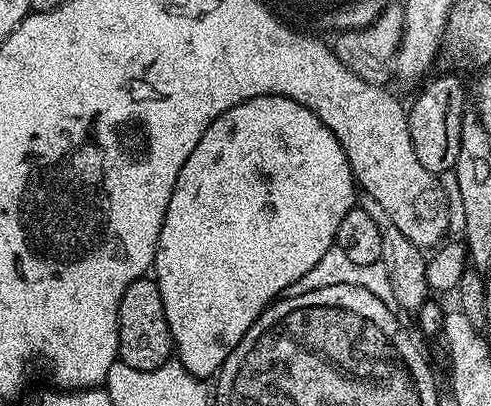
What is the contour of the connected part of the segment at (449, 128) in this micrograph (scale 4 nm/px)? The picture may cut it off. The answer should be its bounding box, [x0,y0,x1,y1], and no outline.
[406,75,468,177]

